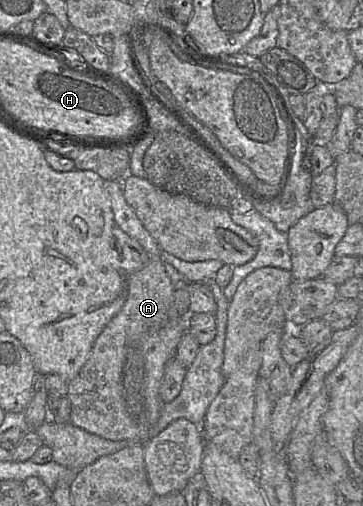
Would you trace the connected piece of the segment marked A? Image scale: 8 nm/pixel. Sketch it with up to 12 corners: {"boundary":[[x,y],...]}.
{"boundary":[[104,181],[116,226],[148,263],[67,384],[70,423],[145,442],[187,331],[186,282]]}

